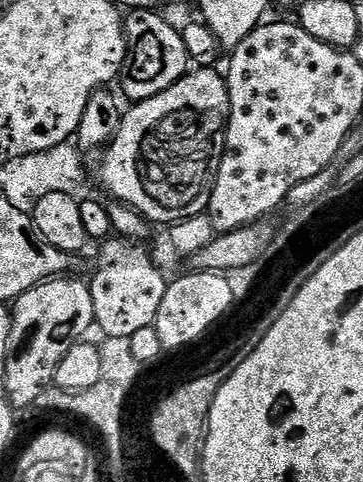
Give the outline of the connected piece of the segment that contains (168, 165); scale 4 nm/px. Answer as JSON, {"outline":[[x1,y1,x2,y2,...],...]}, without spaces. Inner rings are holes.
{"outline":[[199,67,194,71,184,73,181,80,173,83,173,87,169,87,164,93,134,102,130,106,131,110,128,108,124,112,117,135,102,154,103,166,99,173,103,176,104,187,115,196,112,198,118,204,136,209,156,226,170,227,176,221,184,221,196,217,198,213,207,212,207,204,213,195,217,171,221,167,227,146,231,104,226,76,211,67]]}

